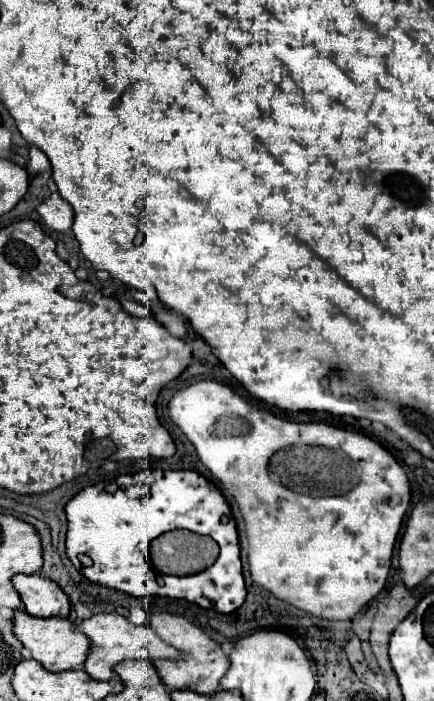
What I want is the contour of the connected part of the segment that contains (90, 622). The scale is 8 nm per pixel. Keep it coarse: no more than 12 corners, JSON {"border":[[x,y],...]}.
{"border":[[95,614],[77,630],[91,640],[85,670],[115,678],[125,660],[181,658],[151,626]]}

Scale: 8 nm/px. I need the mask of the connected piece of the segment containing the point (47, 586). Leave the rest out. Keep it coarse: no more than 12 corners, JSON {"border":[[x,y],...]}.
{"border":[[39,574],[13,586],[29,616],[67,618],[67,594]]}

